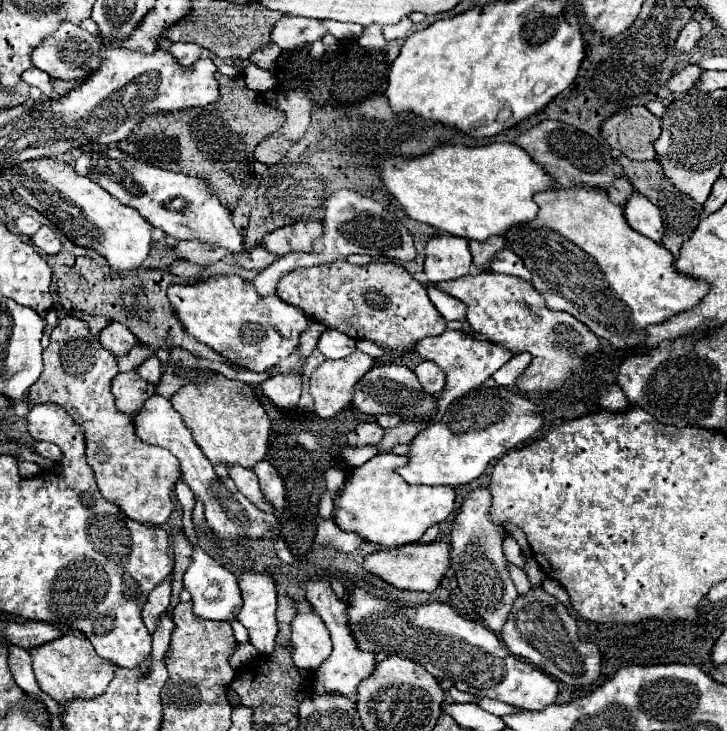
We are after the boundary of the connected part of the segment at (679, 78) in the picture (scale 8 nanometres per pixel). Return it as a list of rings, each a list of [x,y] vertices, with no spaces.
[[[689,64],[689,66],[685,66],[679,74],[671,76],[671,80],[667,80],[667,88],[669,88],[673,94],[685,94],[685,92],[689,92],[689,90],[697,84],[701,72],[703,72],[703,70],[701,70],[699,66]]]

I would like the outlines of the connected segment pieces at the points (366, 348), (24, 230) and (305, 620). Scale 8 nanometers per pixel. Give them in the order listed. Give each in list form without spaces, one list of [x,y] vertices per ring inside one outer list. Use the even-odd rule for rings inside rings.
[[[357,340],[357,348],[359,348],[361,352],[365,352],[365,354],[373,356],[373,358],[383,356],[383,348],[379,348],[379,344],[375,344],[375,342],[371,342],[371,340]]]
[[[19,216],[19,218],[15,220],[15,230],[17,230],[19,234],[33,236],[39,228],[41,228],[41,222],[35,220],[35,218],[31,218],[31,216]]]
[[[315,612],[297,614],[291,622],[291,658],[297,668],[315,670],[331,654],[331,636]]]

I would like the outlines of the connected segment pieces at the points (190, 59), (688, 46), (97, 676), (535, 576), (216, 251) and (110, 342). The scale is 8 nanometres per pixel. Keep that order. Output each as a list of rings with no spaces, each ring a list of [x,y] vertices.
[[[177,42],[177,44],[171,44],[169,52],[175,56],[175,60],[179,60],[181,66],[193,66],[201,58],[203,48],[199,44],[183,44],[183,42]]]
[[[691,20],[691,22],[685,24],[683,30],[679,32],[679,36],[677,36],[677,40],[675,40],[675,50],[681,52],[681,54],[687,54],[687,52],[691,52],[691,50],[695,48],[695,44],[699,42],[699,38],[701,38],[699,24]]]
[[[65,634],[39,648],[31,648],[31,656],[39,688],[61,706],[79,698],[91,700],[95,696],[101,696],[115,674],[115,664],[97,656],[93,644],[85,636]]]
[[[527,556],[525,572],[527,572],[527,576],[529,576],[529,580],[531,580],[533,584],[541,584],[541,582],[543,582],[543,578],[545,578],[545,574],[543,574],[543,572],[541,572],[541,568],[539,568],[539,564],[537,564],[537,562],[535,562],[535,558],[531,558],[531,556]]]
[[[183,240],[177,244],[175,252],[181,260],[189,260],[199,266],[209,266],[217,260],[225,260],[229,256],[229,250],[215,246],[215,244],[203,244],[199,240]]]
[[[111,322],[103,332],[101,332],[101,344],[107,352],[111,352],[115,358],[121,358],[125,354],[129,354],[129,350],[133,350],[135,346],[141,344],[141,340],[125,326],[119,322]]]

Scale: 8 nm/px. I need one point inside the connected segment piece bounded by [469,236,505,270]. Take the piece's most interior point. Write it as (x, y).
(482, 251)

